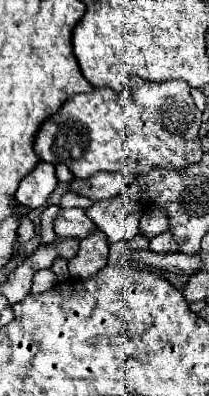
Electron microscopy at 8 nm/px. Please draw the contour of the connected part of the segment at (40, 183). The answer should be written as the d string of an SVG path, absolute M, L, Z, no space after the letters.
M40 162L28 176L22 178L16 190L16 200L26 208L44 206L56 182L58 180L54 176L54 166L48 162Z

